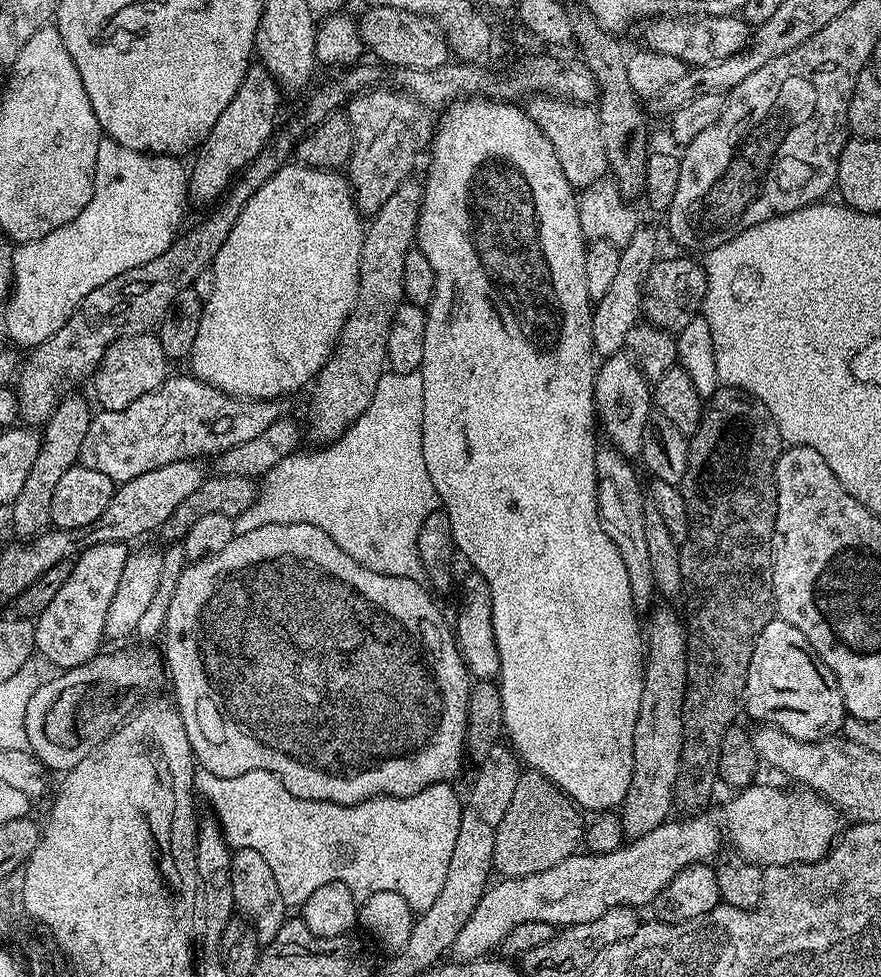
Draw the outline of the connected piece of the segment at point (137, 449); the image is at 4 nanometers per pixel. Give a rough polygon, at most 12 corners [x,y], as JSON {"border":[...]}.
{"border":[[172,374],[97,411],[79,463],[117,485],[219,454],[282,419]]}

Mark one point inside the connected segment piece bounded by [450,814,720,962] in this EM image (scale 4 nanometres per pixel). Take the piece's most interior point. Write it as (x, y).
(581, 888)

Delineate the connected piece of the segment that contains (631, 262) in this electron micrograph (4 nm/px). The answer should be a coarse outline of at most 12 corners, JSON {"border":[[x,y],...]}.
{"border":[[644,226],[620,249],[618,274],[592,309],[592,351],[625,351],[641,323],[656,236]]}

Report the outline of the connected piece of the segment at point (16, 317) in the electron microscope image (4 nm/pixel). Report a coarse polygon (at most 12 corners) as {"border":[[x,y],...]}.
{"border":[[101,138],[78,218],[15,245],[24,350],[165,252],[189,169]]}

